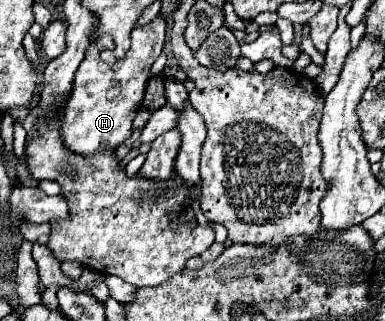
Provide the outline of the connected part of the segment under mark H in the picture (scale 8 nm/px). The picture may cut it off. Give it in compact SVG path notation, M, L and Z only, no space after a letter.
M156 16L150 24L146 26L136 26L132 30L132 46L120 58L120 62L114 62L108 66L102 58L100 52L112 50L114 42L112 36L104 34L96 38L96 42L90 44L86 50L86 58L82 60L80 68L76 70L74 78L74 92L70 100L66 102L64 108L64 118L62 118L62 138L64 144L82 156L92 156L106 146L108 150L116 150L120 144L124 144L126 138L132 134L132 120L140 108L140 102L144 98L144 108L148 110L158 110L166 104L166 88L164 88L164 72L156 74L150 78L150 66L154 60L160 56L162 46L166 40L166 20L162 16Z

